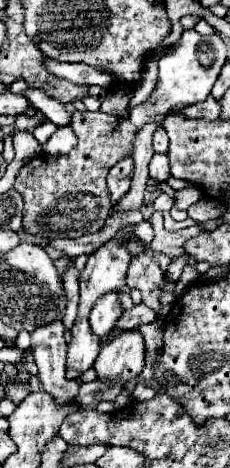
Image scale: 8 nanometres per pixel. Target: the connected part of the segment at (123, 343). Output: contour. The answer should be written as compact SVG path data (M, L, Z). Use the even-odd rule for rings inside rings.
M133 330L133 332L121 332L109 344L105 344L93 368L99 380L107 384L119 380L125 384L135 376L139 376L143 366L145 366L143 336L139 334L139 330Z

